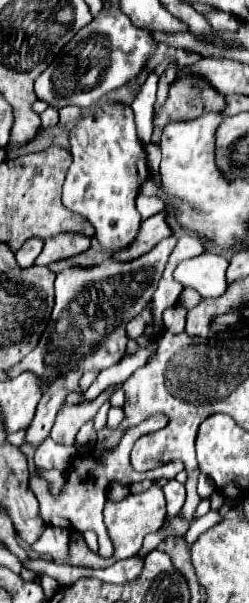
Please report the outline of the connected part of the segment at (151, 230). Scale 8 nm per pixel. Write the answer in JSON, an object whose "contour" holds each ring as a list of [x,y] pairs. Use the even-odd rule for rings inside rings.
{"contour":[[[162,211],[162,213],[146,219],[140,227],[138,239],[128,249],[124,249],[120,253],[114,253],[114,259],[116,261],[130,261],[134,257],[140,257],[140,255],[148,253],[154,245],[158,245],[162,239],[166,239],[170,235],[172,235],[172,229],[166,223],[166,213]]]}

